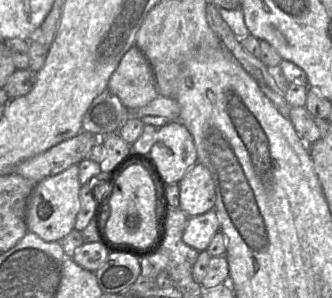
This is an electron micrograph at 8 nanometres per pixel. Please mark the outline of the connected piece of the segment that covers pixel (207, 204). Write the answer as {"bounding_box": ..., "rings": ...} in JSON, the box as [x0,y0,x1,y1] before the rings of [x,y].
{"bounding_box":[179,162,215,217],"rings":[[[197,162],[179,181],[180,209],[188,217],[203,214],[215,208],[215,186],[212,176],[202,163]]]}

